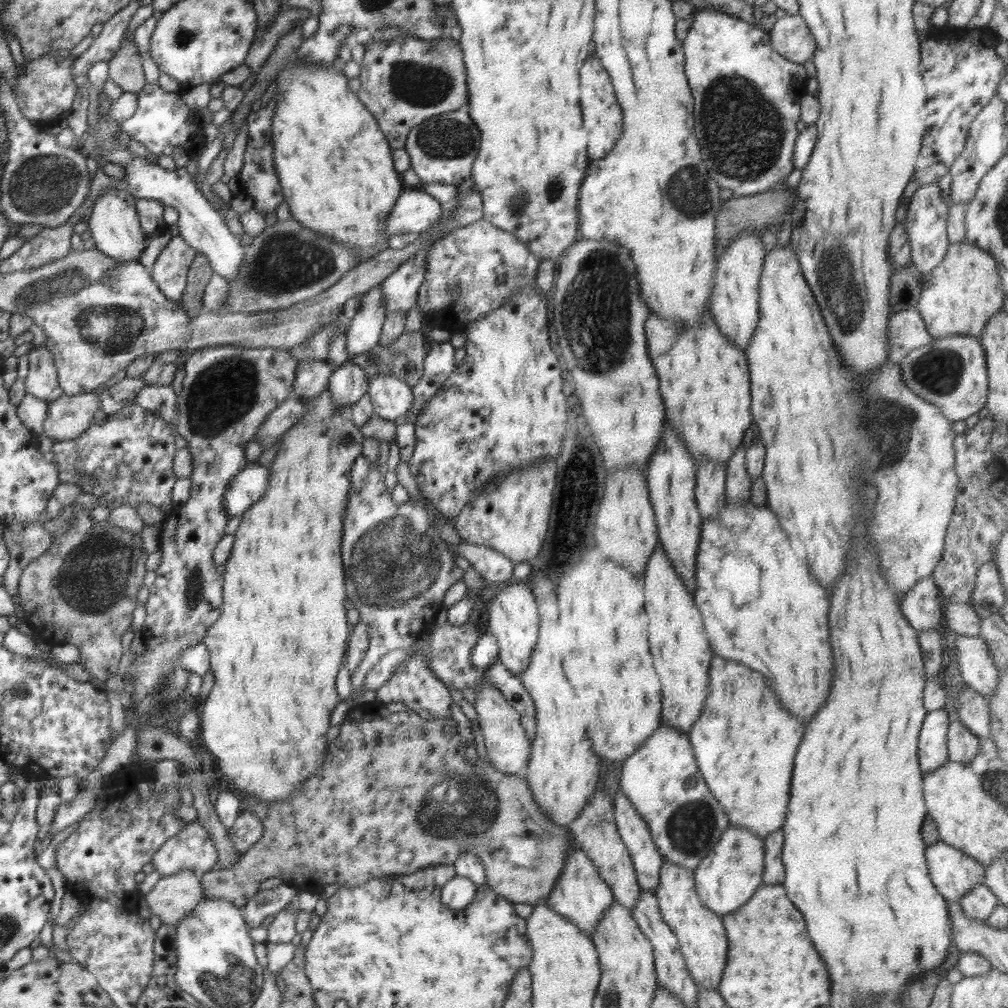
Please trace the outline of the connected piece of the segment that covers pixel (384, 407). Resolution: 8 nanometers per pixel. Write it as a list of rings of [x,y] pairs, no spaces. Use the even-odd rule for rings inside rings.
[[[374,376],[367,389],[374,414],[383,420],[398,422],[409,412],[413,402],[412,387],[396,376]]]

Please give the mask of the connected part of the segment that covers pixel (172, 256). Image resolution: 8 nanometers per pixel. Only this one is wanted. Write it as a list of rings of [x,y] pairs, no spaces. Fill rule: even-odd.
[[[179,235],[172,237],[151,268],[151,277],[166,298],[180,302],[196,249]]]

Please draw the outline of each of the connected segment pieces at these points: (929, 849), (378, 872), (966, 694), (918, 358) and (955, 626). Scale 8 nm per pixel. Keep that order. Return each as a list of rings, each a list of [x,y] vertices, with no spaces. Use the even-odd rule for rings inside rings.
[[[939,840],[928,845],[925,850],[925,859],[927,860],[931,882],[947,902],[959,902],[978,884],[985,883],[986,866],[944,841]]]
[[[358,703],[353,706],[340,725],[338,737],[328,742],[327,756],[322,765],[318,767],[318,771],[314,775],[310,775],[306,781],[292,791],[292,795],[288,795],[285,799],[278,801],[260,801],[252,795],[239,795],[243,809],[250,810],[260,818],[264,828],[264,835],[260,841],[256,842],[252,848],[248,849],[241,855],[240,860],[231,868],[213,869],[205,874],[201,874],[201,888],[204,897],[207,900],[224,900],[226,903],[235,905],[236,907],[244,907],[250,898],[253,898],[264,881],[270,878],[278,878],[285,885],[294,888],[298,894],[301,892],[319,892],[321,893],[327,886],[339,885],[342,887],[356,887],[357,885],[366,884],[370,879],[384,878],[385,875],[409,875],[430,865],[452,864],[460,854],[464,852],[472,852],[474,856],[478,856],[482,860],[485,871],[485,882],[488,887],[496,892],[499,896],[510,899],[514,905],[547,905],[547,899],[550,897],[556,882],[561,876],[562,868],[566,863],[568,851],[575,842],[573,835],[568,828],[550,821],[544,811],[534,803],[532,791],[528,787],[528,781],[524,774],[508,774],[502,773],[488,762],[488,758],[484,754],[483,749],[479,750],[479,756],[474,763],[470,763],[465,757],[464,752],[468,745],[460,735],[456,721],[452,717],[436,717],[432,715],[428,719],[422,719],[417,712],[406,709],[404,712],[390,712],[387,705],[379,703]],[[402,836],[406,836],[406,842],[410,844],[410,849],[414,851],[414,860],[410,864],[398,864],[396,854],[400,847],[400,840],[404,840]]]
[[[966,686],[958,698],[958,720],[980,739],[990,736],[989,703],[980,693]]]
[[[948,335],[908,353],[899,363],[906,387],[924,401],[934,404],[948,420],[964,421],[975,414],[984,414],[989,380],[984,349],[979,338],[970,335]]]
[[[943,601],[943,624],[958,634],[980,637],[980,617],[971,603]]]

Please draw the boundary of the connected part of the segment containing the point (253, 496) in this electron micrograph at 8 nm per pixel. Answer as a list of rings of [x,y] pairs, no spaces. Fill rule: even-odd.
[[[248,464],[236,474],[224,491],[224,510],[228,516],[238,516],[246,512],[252,504],[262,499],[268,487],[269,470],[259,464]]]

